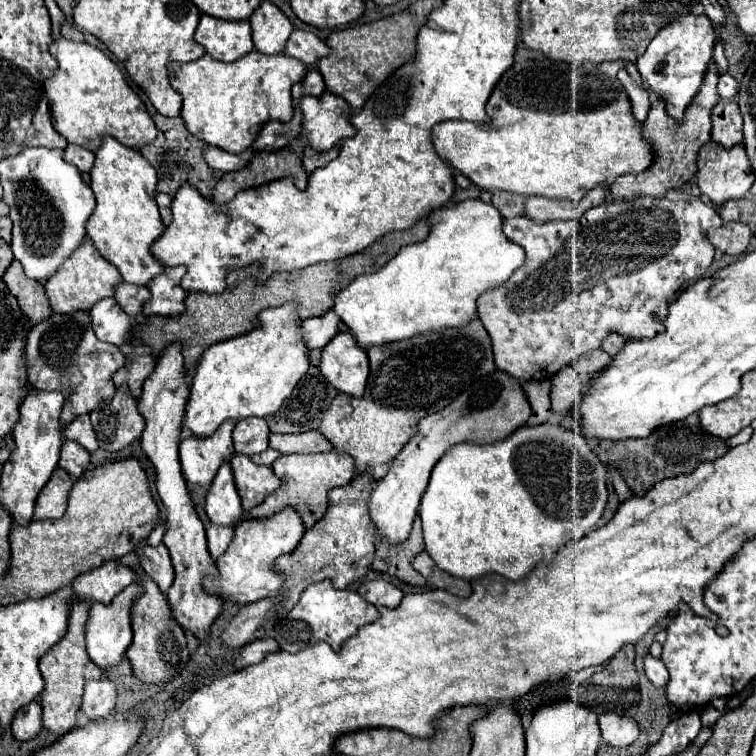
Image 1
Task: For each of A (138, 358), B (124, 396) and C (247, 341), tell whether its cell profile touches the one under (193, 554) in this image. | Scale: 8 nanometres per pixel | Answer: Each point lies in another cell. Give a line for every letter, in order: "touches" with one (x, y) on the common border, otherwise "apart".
A: touches (146, 378)
B: touches (141, 416)
C: touches (184, 408)

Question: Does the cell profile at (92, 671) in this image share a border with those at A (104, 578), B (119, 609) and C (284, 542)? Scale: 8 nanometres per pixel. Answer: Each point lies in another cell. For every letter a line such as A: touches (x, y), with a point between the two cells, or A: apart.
A: touches (82, 599)
B: touches (85, 642)
C: apart

